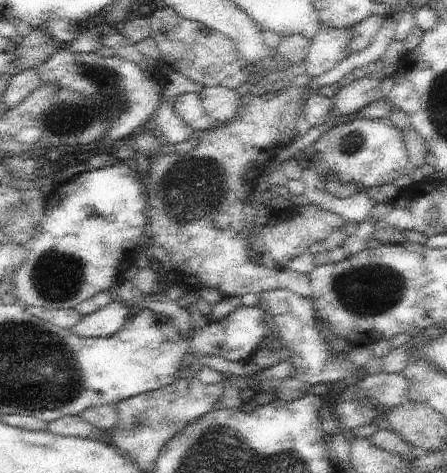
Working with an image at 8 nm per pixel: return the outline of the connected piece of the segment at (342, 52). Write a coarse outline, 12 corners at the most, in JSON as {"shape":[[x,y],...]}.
{"shape":[[321,27],[304,74],[323,77],[348,55],[354,27]]}

